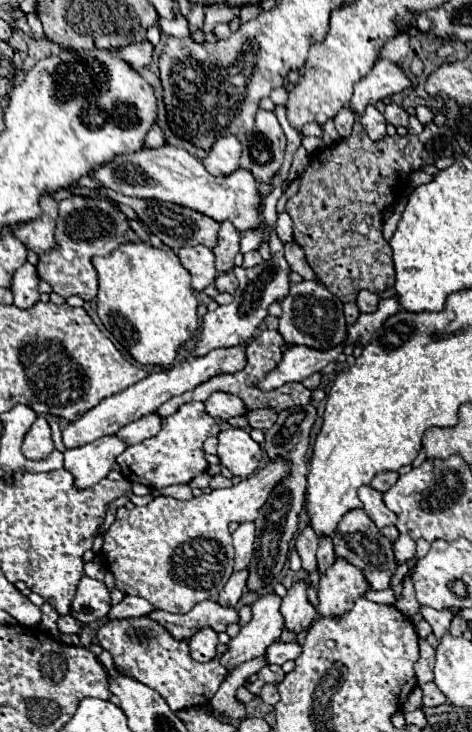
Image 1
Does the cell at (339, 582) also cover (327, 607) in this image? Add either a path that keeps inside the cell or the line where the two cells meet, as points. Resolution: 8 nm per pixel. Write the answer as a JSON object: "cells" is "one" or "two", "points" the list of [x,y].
{"cells":"one","points":[[333,595]]}

